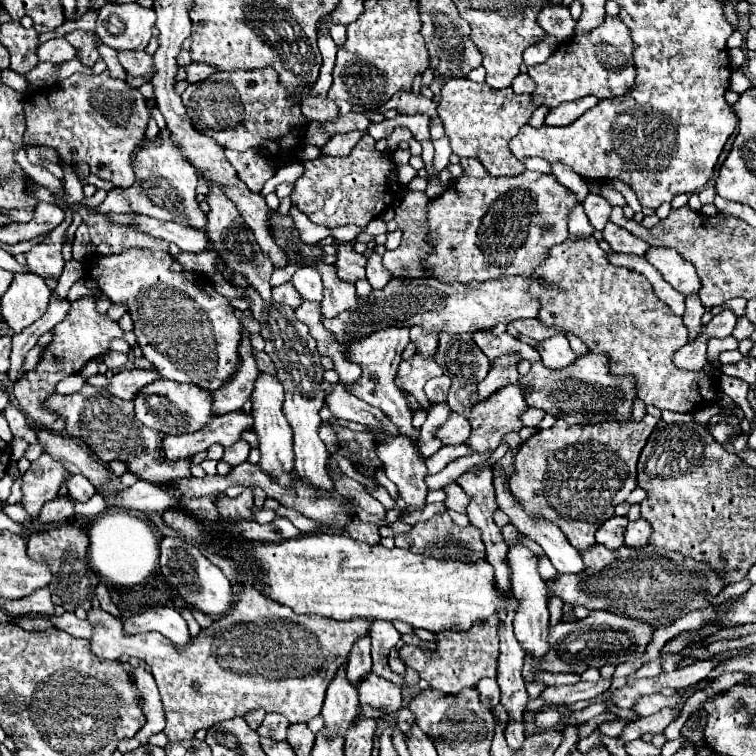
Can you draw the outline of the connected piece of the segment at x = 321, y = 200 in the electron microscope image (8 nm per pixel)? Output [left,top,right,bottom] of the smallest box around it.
[291,134,399,230]

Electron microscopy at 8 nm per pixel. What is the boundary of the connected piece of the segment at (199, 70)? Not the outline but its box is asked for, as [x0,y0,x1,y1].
[187,64,217,82]

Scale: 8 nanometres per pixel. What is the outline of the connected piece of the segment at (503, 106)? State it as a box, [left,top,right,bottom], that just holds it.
[437,78,535,176]

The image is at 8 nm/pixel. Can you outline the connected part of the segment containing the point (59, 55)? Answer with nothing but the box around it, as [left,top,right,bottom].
[39,38,75,62]

